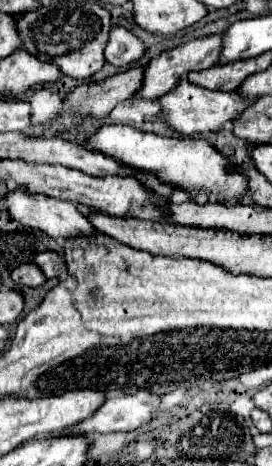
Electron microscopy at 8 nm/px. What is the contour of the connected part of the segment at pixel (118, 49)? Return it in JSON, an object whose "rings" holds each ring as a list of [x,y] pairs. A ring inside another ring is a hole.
{"rings":[[[114,26],[110,30],[108,44],[104,48],[104,58],[112,66],[126,68],[128,64],[136,62],[144,54],[144,44],[126,28]]]}

